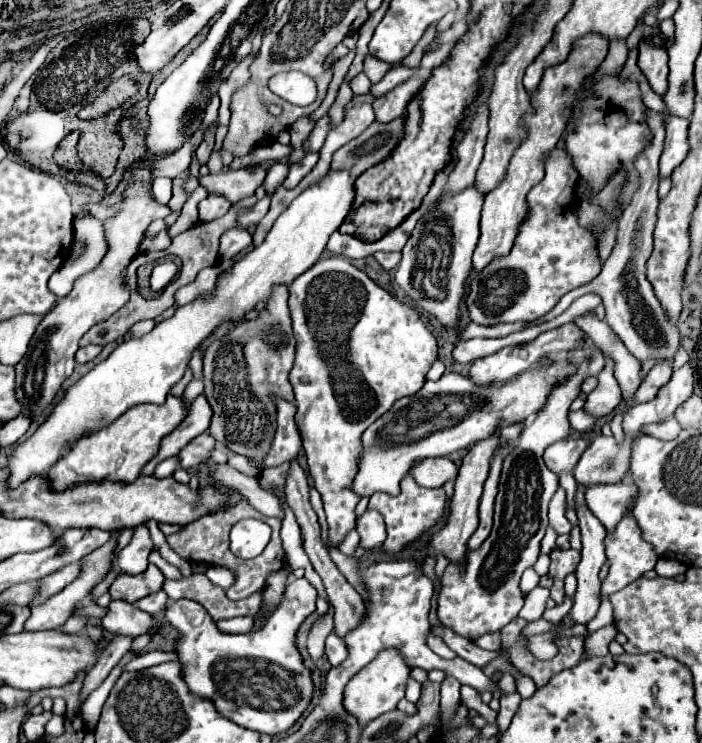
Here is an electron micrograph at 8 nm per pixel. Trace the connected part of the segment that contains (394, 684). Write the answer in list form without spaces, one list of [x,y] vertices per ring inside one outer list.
[[[382,650],[376,660],[372,660],[362,672],[358,672],[344,692],[344,706],[346,710],[360,720],[360,724],[366,724],[390,710],[396,708],[396,704],[404,698],[406,682],[410,680],[410,666],[404,662],[404,656],[392,650]]]

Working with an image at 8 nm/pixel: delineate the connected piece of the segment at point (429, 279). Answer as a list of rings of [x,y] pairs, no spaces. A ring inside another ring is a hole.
[[[476,184],[456,194],[446,192],[438,200],[434,200],[434,204],[428,206],[426,214],[422,216],[422,220],[418,220],[410,240],[406,242],[402,250],[402,260],[394,274],[396,284],[414,300],[418,308],[430,312],[450,328],[458,326],[458,306],[472,272],[470,258],[480,236],[478,222],[480,222],[482,202],[484,202],[484,194],[478,192]],[[436,226],[444,226],[446,232],[450,232],[448,236],[444,236],[448,238],[446,244],[444,238],[434,232]]]

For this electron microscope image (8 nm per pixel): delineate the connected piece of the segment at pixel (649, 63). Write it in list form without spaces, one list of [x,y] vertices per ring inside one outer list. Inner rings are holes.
[[[644,42],[640,46],[640,54],[638,54],[638,68],[642,70],[642,74],[646,76],[650,88],[664,96],[666,94],[666,88],[668,88],[668,54],[666,54],[666,48],[654,48],[652,44]]]

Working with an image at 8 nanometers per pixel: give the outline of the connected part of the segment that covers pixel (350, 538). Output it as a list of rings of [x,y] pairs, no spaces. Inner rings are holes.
[[[353,529],[352,531],[349,532],[349,534],[346,535],[345,539],[338,546],[338,548],[344,555],[348,557],[353,557],[355,549],[359,545],[359,542],[360,542],[360,536],[357,530]]]

